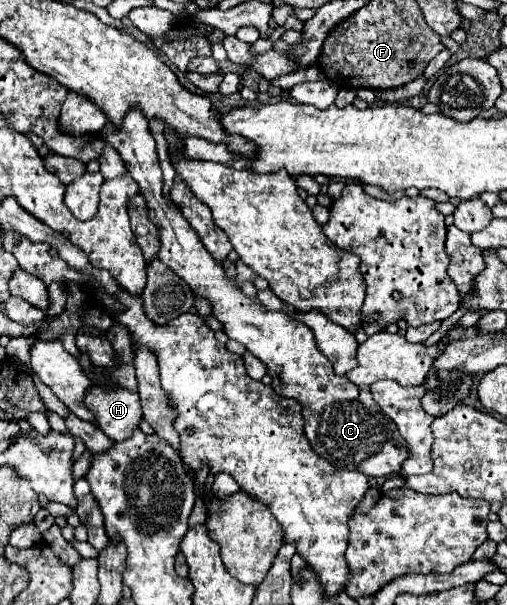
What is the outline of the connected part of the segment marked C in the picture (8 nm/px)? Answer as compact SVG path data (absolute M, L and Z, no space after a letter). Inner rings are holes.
M131 110L121 130L105 124L101 130L103 138L115 146L121 154L127 170L139 184L139 192L145 196L149 206L149 218L159 228L159 260L169 266L179 278L183 278L197 296L203 296L213 306L213 316L225 326L225 334L231 340L241 342L253 356L257 356L265 366L267 374L273 378L273 390L279 396L293 398L303 406L305 436L309 438L315 454L337 468L359 470L369 478L389 478L399 472L401 462L407 458L407 446L397 426L387 418L369 390L357 388L345 376L333 372L331 362L319 352L313 332L293 320L285 310L269 312L259 300L251 300L237 288L235 280L229 280L223 266L213 262L207 248L201 244L195 230L183 218L179 208L165 202L161 196L163 176L157 160L155 140L149 132L149 122L139 110Z

